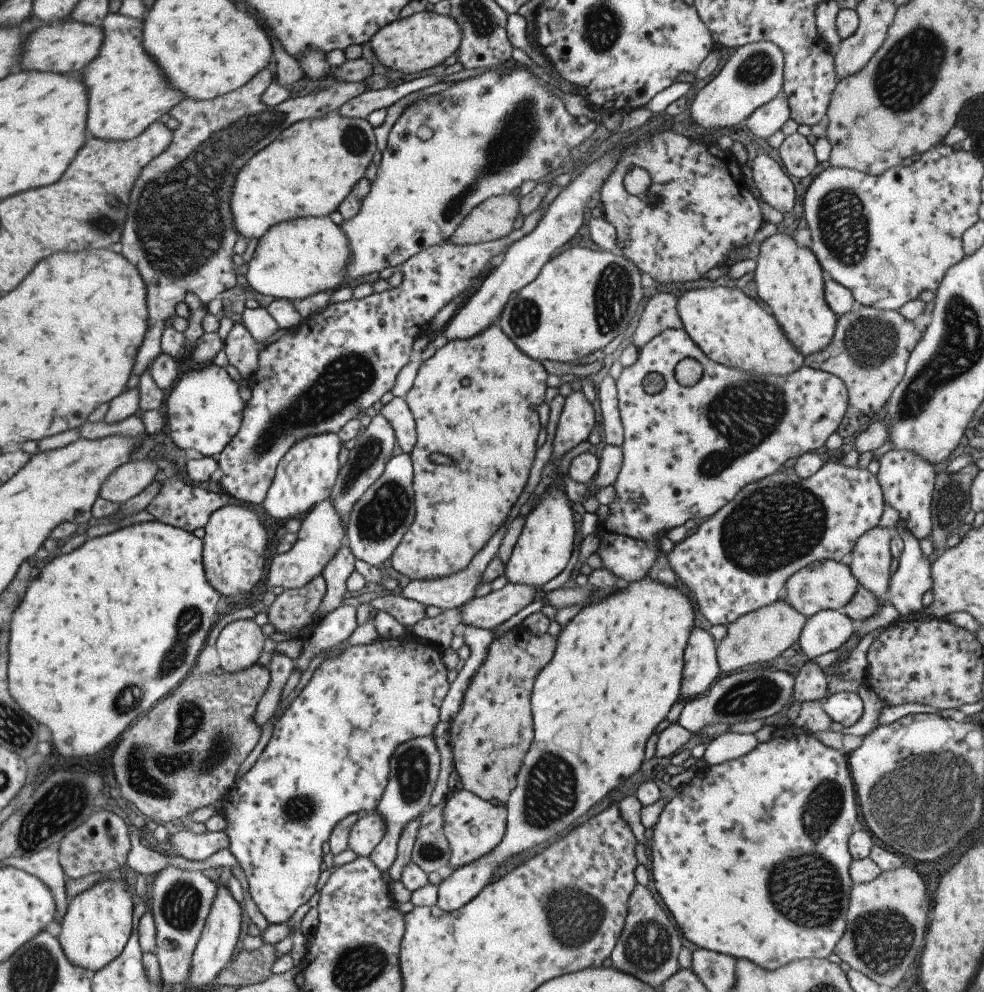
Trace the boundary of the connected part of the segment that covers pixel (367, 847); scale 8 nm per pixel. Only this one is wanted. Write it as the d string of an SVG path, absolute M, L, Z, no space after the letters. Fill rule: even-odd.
M369 812L358 818L349 828L347 849L352 850L358 857L367 857L383 838L383 834L385 834L383 820L379 818L377 812Z

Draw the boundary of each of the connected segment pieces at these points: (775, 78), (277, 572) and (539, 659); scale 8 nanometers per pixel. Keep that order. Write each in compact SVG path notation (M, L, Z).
M759 41L737 47L725 64L706 86L692 96L689 117L691 122L706 128L740 126L758 107L782 91L783 55L776 44Z
M326 499L315 504L307 512L305 518L300 522L300 528L295 536L297 536L297 540L291 544L291 548L287 549L287 552L277 554L274 558L271 557L269 568L267 568L268 590L271 588L298 589L307 584L308 580L320 575L327 560L331 560L331 556L345 542L345 528L341 524L341 518L333 504Z
M515 626L495 636L487 647L485 660L477 668L463 692L459 712L449 722L447 742L451 747L452 765L459 776L462 788L483 800L504 802L516 785L516 774L521 768L525 752L533 740L530 692L534 678L551 660L555 650L555 637L550 634L533 634L523 626Z

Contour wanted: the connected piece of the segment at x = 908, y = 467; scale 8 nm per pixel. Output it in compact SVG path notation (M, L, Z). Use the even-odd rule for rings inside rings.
M888 450L879 458L876 479L887 506L893 506L899 512L899 518L905 522L908 531L915 540L923 540L931 532L931 492L933 492L935 472L929 462L915 456L913 452Z

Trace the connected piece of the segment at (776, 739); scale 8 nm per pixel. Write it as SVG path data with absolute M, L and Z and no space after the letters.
M795 726L789 728L781 729L777 733L774 733L769 740L763 743L757 743L757 746L747 752L739 758L729 760L727 762L721 762L721 764L708 765L706 767L698 768L692 778L683 786L682 790L679 790L667 804L662 808L660 815L656 823L652 826L652 836L651 836L651 878L653 878L653 884L655 884L655 890L661 898L661 904L665 906L665 910L671 913L675 924L679 926L679 930L683 933L683 936L695 944L699 948L705 948L709 951L715 951L727 956L732 956L734 959L745 959L749 960L753 964L759 966L763 970L777 970L785 964L789 964L791 960L799 959L809 959L809 958L827 958L831 954L831 948L835 946L835 942L839 940L843 928L845 928L845 913L847 912L847 898L849 898L849 893L853 884L851 882L850 876L848 874L848 866L852 861L852 858L848 852L847 843L851 833L853 832L853 824L859 819L859 812L855 808L855 798L853 796L854 786L849 774L849 769L846 762L845 754L837 751L833 748L821 744L814 734L805 733L799 730Z

